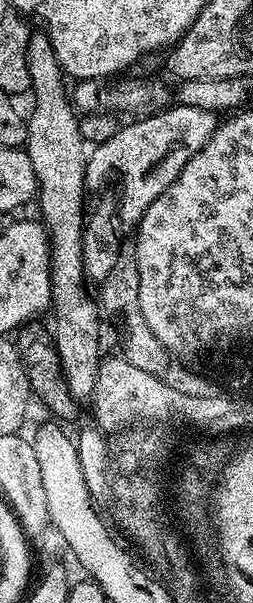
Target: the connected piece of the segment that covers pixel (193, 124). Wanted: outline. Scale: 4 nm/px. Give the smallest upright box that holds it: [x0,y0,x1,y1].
[86,104,218,226]

